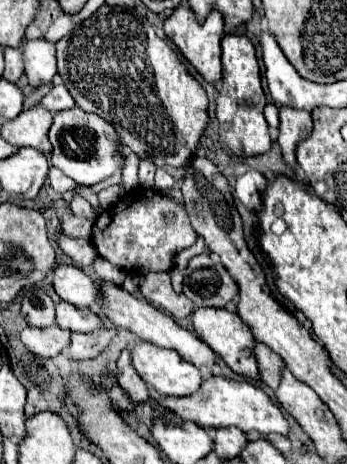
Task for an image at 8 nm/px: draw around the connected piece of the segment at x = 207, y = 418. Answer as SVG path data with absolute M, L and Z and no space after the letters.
M223 375L209 377L203 381L201 389L195 395L187 397L157 397L161 405L165 405L169 411L173 411L183 421L193 421L201 425L203 429L221 429L221 427L237 427L243 433L259 433L263 437L277 433L277 435L289 435L289 423L285 421L281 409L253 383L247 381L235 381L227 379Z

